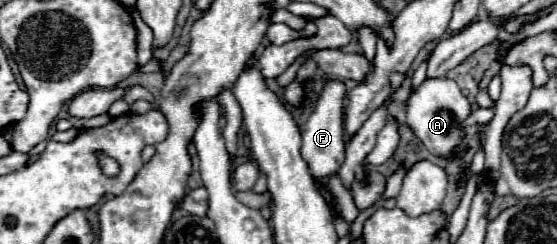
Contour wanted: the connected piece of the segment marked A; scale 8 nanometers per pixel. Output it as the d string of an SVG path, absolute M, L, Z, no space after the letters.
M426 78L416 90L410 92L406 102L406 124L414 130L416 138L436 156L450 156L458 146L462 128L460 122L470 114L470 102L450 78Z

